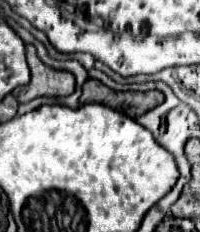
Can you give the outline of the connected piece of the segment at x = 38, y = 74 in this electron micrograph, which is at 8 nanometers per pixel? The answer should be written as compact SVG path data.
M25 45L25 49L27 49L27 63L31 69L31 81L19 91L17 95L19 103L27 103L41 95L67 97L75 91L75 77L69 71L55 71L45 63L41 63L33 45Z

